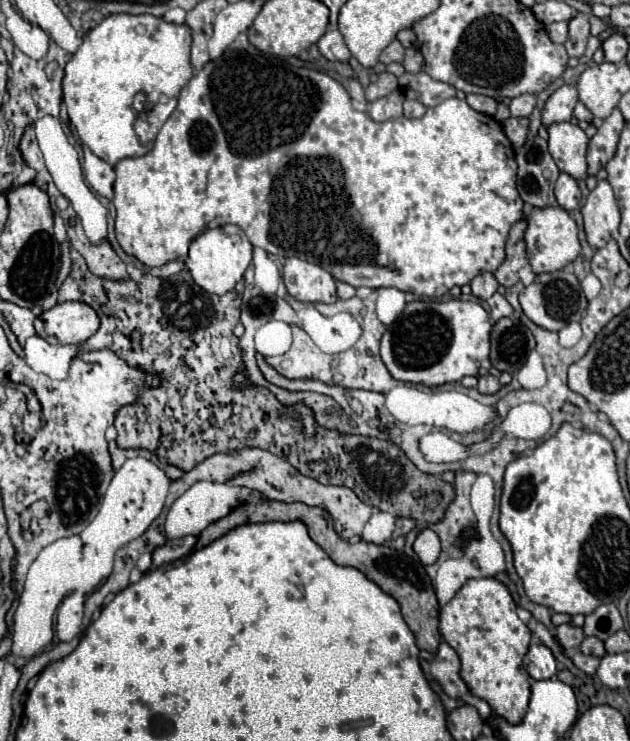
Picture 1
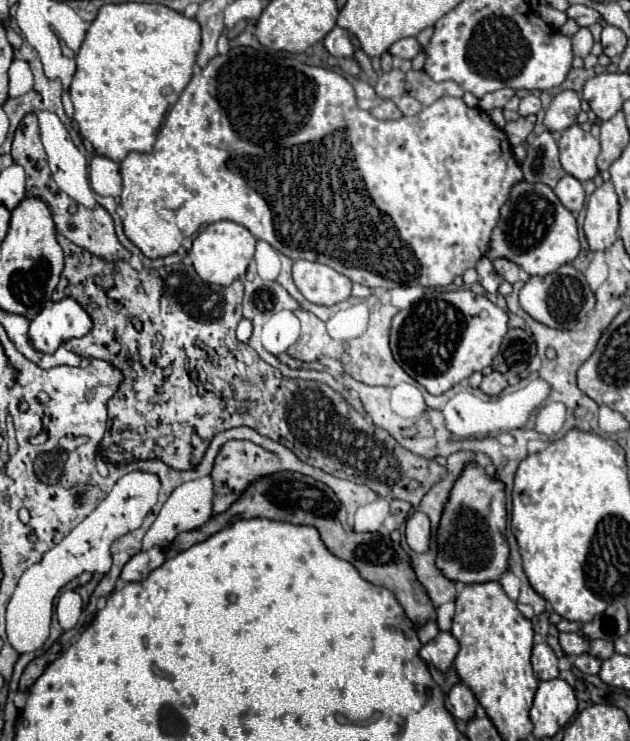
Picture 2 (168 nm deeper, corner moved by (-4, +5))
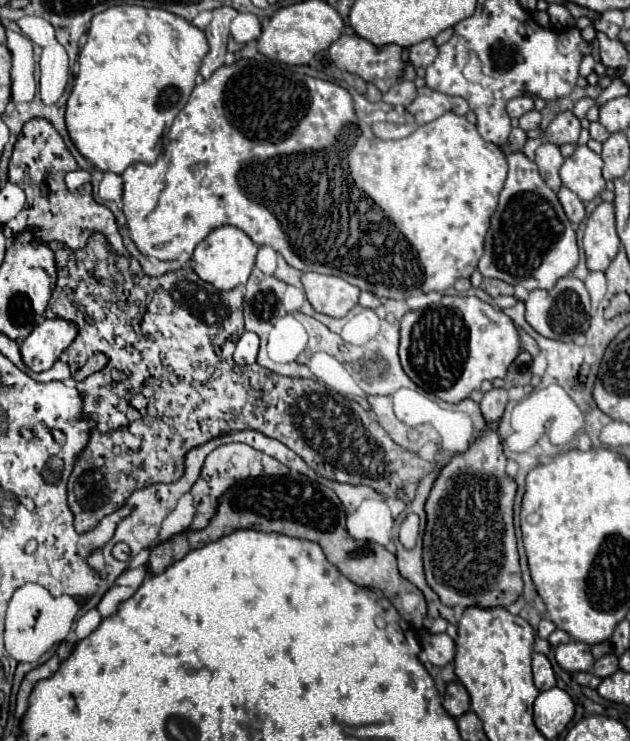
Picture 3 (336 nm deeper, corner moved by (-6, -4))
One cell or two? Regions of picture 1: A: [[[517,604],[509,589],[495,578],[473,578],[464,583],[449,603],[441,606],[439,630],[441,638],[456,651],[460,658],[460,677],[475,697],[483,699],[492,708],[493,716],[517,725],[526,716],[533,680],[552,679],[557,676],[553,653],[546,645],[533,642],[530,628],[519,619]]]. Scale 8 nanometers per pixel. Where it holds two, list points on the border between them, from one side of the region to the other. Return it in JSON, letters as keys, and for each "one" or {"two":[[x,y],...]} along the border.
{"A":{"two":[[533,642],[528,646],[522,660],[525,671],[532,680]]}}

